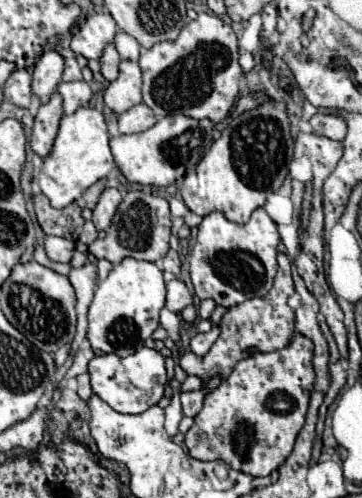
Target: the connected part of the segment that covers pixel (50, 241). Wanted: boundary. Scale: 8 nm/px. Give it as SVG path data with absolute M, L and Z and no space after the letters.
M46 236L44 250L52 262L70 262L72 252L74 252L74 242L66 240L66 238Z

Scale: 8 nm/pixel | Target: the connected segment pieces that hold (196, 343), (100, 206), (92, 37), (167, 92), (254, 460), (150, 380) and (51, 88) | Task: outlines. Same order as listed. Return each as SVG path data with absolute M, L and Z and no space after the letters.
M214 326L206 334L196 334L190 341L191 351L194 354L198 354L198 356L204 356L210 350L210 346L214 344L214 340L218 338L218 334L220 334L220 328L218 326Z
M106 188L102 192L96 208L92 210L92 214L94 214L92 216L92 222L94 222L94 226L98 230L106 230L110 226L110 220L116 214L120 202L122 202L122 196L120 196L120 192L116 188Z
M92 14L78 28L78 32L72 34L70 50L76 56L84 56L88 60L100 58L104 46L114 40L116 32L118 32L118 26L110 14Z
M198 14L196 20L186 24L176 40L172 42L158 42L148 50L142 50L138 64L142 68L142 100L146 106L154 110L158 118L166 118L170 114L182 114L194 120L208 118L210 122L218 124L224 120L236 98L240 96L240 80L242 80L242 68L238 64L238 38L234 30L220 20L214 14Z
M296 334L290 346L282 350L254 354L246 360L240 360L232 374L222 380L216 390L206 394L204 408L196 414L194 426L186 432L186 446L190 450L190 456L196 460L224 460L234 470L240 470L250 476L270 476L270 472L274 472L294 448L294 438L304 426L312 388L312 342L302 334Z
M142 346L142 350L136 350L132 356L126 358L120 358L116 354L94 356L88 362L88 374L92 392L122 414L140 414L150 406L158 404L158 400L164 396L164 386L168 382L164 356L158 350L146 346Z
M46 50L34 64L32 90L42 102L48 102L48 98L56 92L58 84L62 82L62 70L64 60L56 50Z

